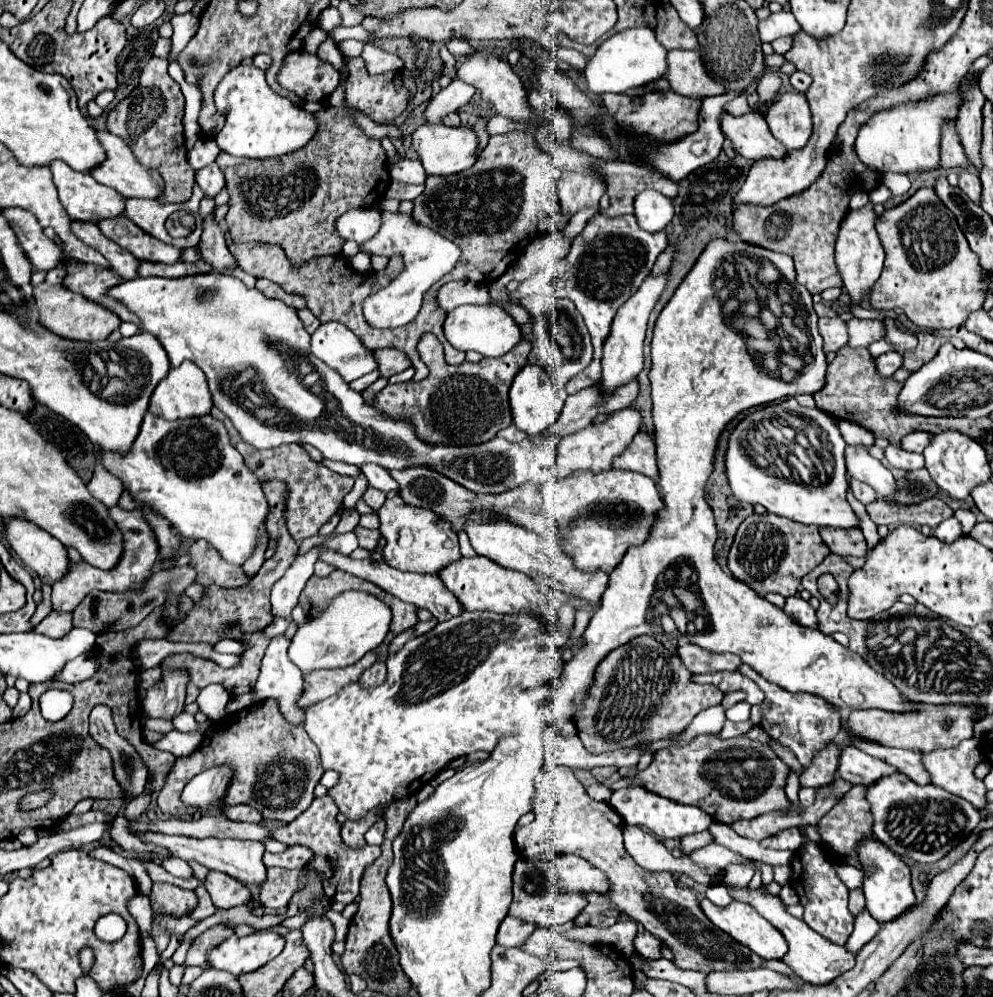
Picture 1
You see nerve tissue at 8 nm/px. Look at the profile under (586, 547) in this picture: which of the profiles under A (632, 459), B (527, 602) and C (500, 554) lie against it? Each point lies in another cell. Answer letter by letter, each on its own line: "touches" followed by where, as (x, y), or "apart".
A: touches (636, 471)
B: apart
C: touches (577, 566)

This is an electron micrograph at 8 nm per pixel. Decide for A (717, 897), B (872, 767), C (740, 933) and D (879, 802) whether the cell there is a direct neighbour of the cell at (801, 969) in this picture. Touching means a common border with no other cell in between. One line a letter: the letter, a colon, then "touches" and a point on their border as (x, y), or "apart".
A: touches (731, 894)
B: apart
C: touches (769, 922)
D: apart

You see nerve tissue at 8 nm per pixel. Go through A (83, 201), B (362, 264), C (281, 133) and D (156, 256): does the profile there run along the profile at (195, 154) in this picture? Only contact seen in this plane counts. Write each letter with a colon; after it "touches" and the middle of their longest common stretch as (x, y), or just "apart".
A: apart
B: apart
C: touches (217, 144)
D: apart

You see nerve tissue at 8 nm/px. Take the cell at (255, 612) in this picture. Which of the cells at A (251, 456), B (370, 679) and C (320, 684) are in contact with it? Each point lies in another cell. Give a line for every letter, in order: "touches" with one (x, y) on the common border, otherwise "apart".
A: touches (285, 507)
B: apart
C: apart

